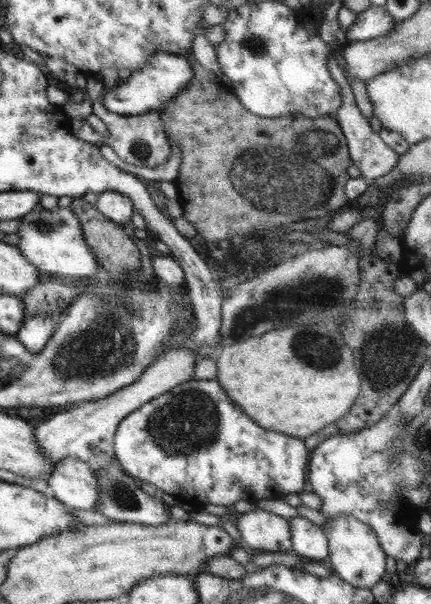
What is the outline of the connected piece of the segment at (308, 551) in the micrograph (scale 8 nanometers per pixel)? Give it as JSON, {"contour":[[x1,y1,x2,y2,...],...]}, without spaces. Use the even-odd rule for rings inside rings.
{"contour":[[304,517,289,518,291,548,310,561,322,561,329,556,328,541,321,527]]}

